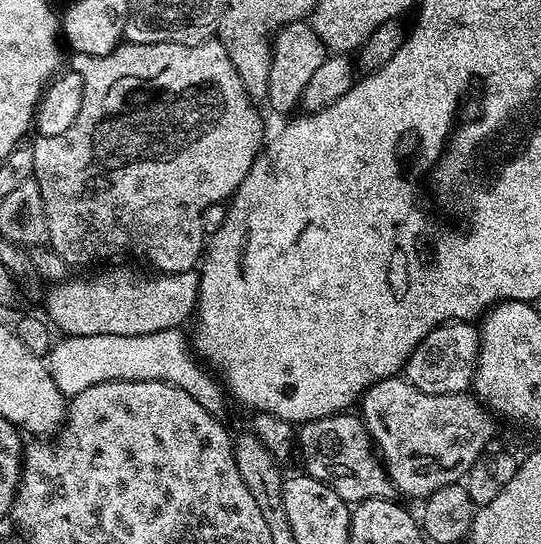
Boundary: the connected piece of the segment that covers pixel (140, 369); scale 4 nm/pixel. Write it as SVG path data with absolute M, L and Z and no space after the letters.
M175 327L166 329L164 332L146 333L144 336L79 336L71 335L58 339L53 345L51 353L47 356L48 370L53 376L57 388L64 397L72 398L79 395L86 388L94 384L107 382L167 382L181 389L197 400L211 416L223 420L226 419L227 396L224 387L213 377L194 356L192 349L183 334L183 330Z

